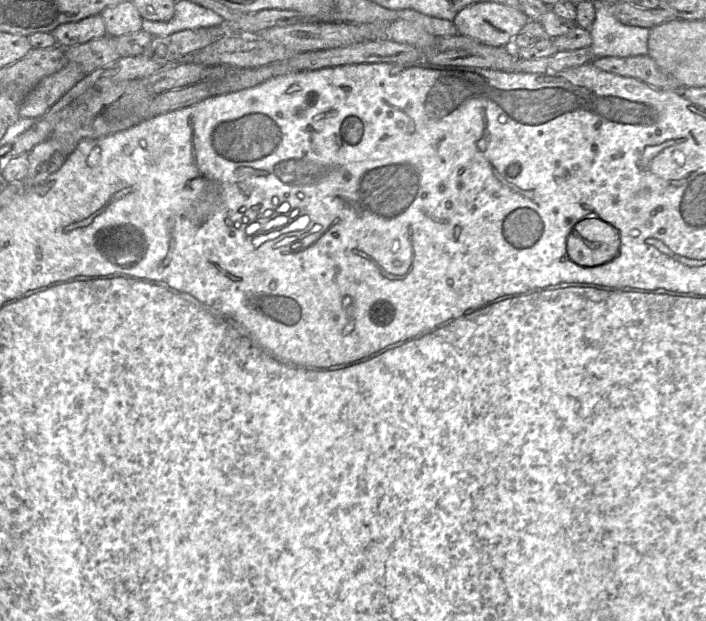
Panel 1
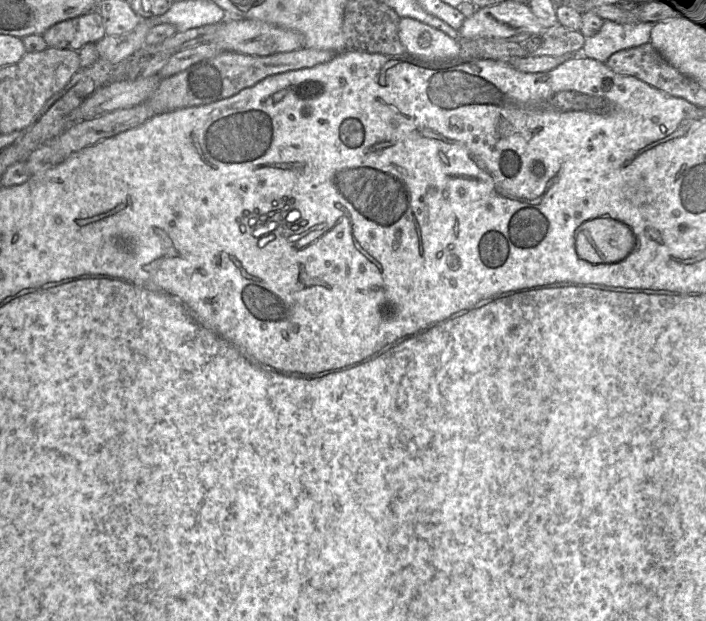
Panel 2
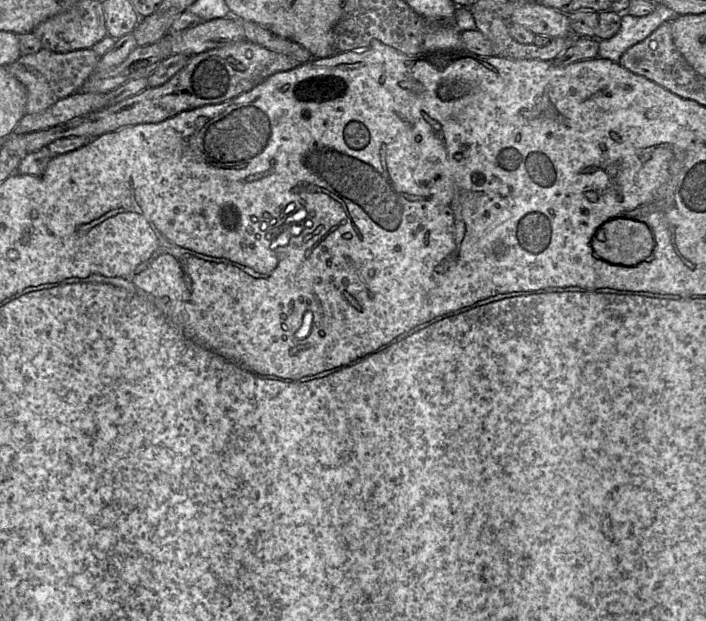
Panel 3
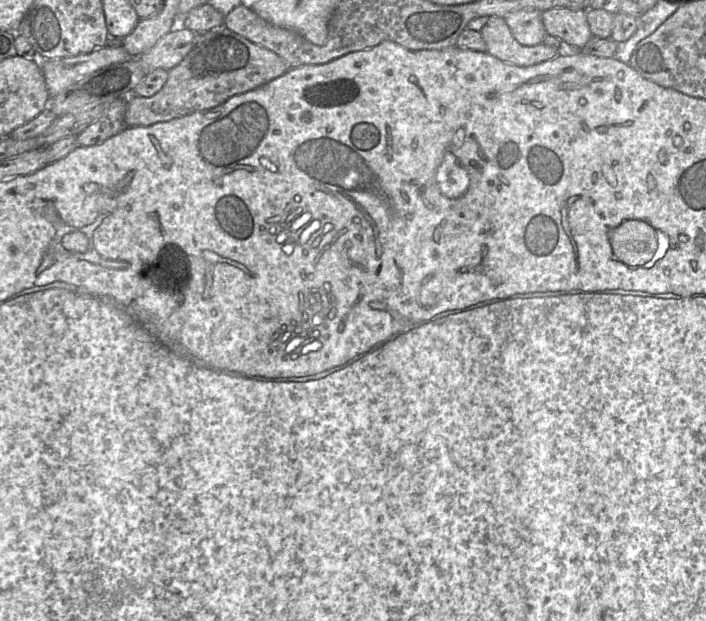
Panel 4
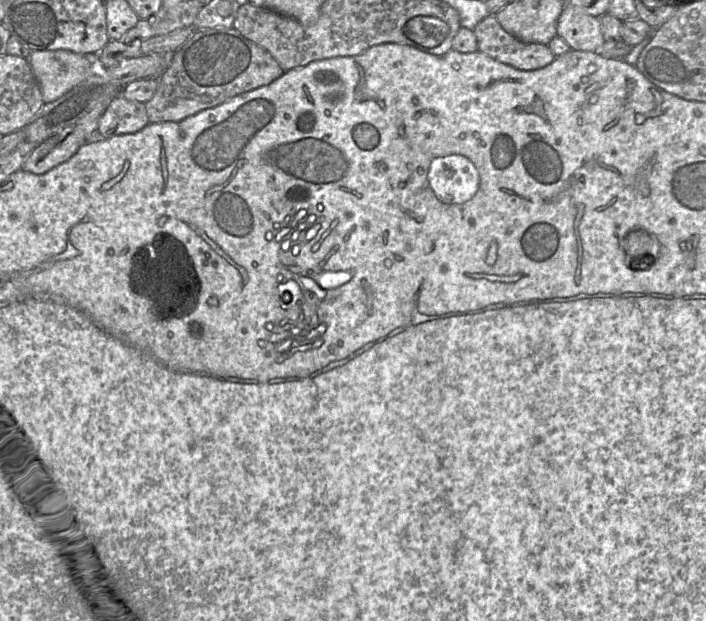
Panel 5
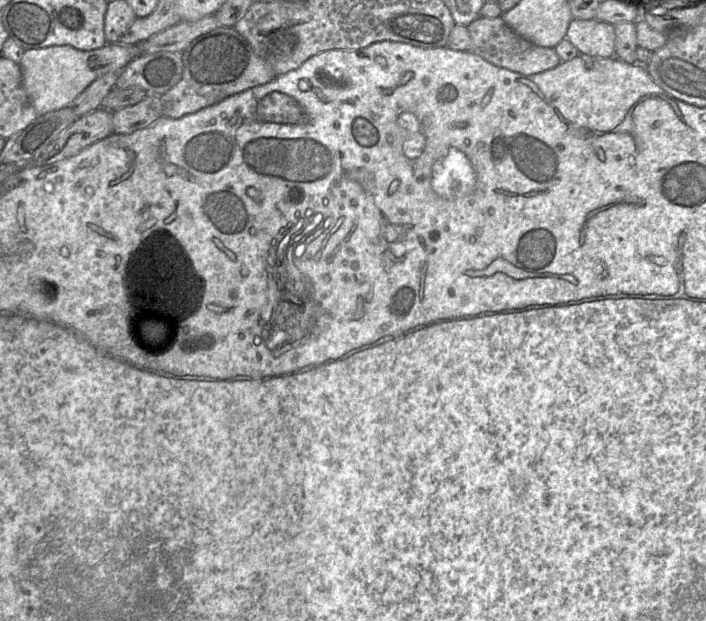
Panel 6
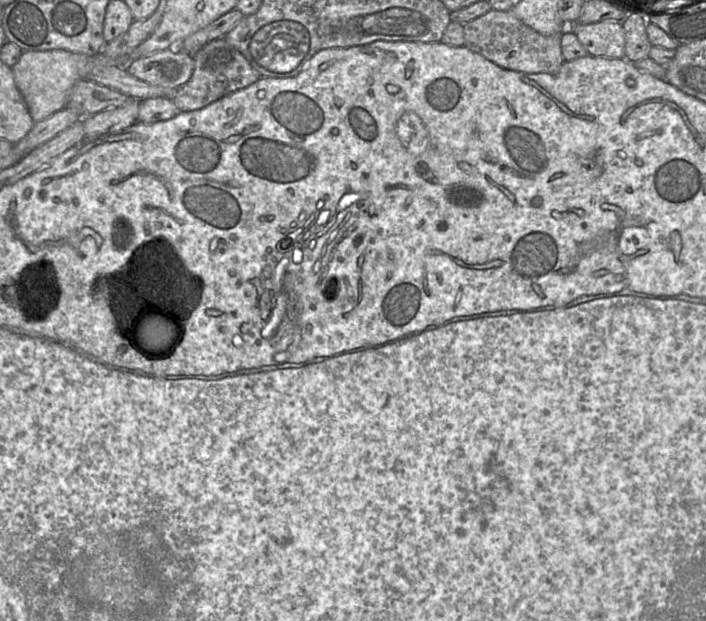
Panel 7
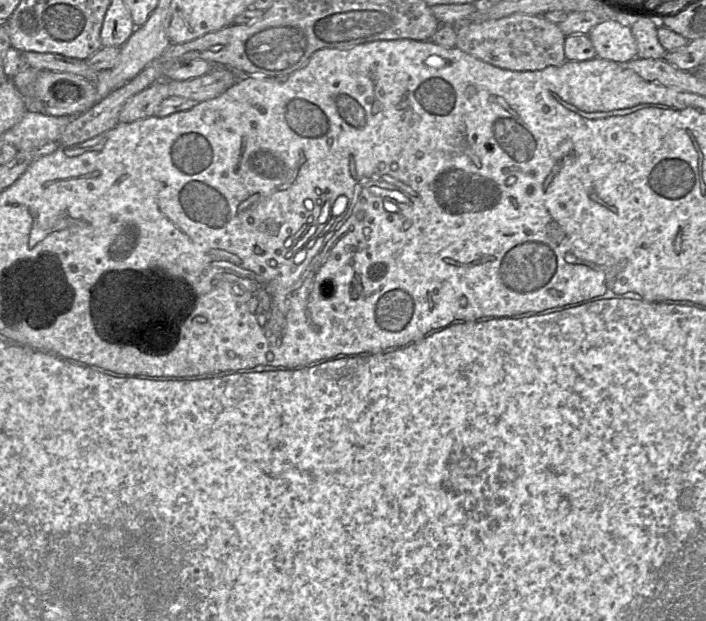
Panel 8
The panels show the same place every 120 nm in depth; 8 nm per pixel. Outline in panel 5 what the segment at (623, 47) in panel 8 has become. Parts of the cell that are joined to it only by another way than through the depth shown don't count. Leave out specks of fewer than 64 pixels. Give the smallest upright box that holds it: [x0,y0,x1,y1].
[557,3,604,51]

